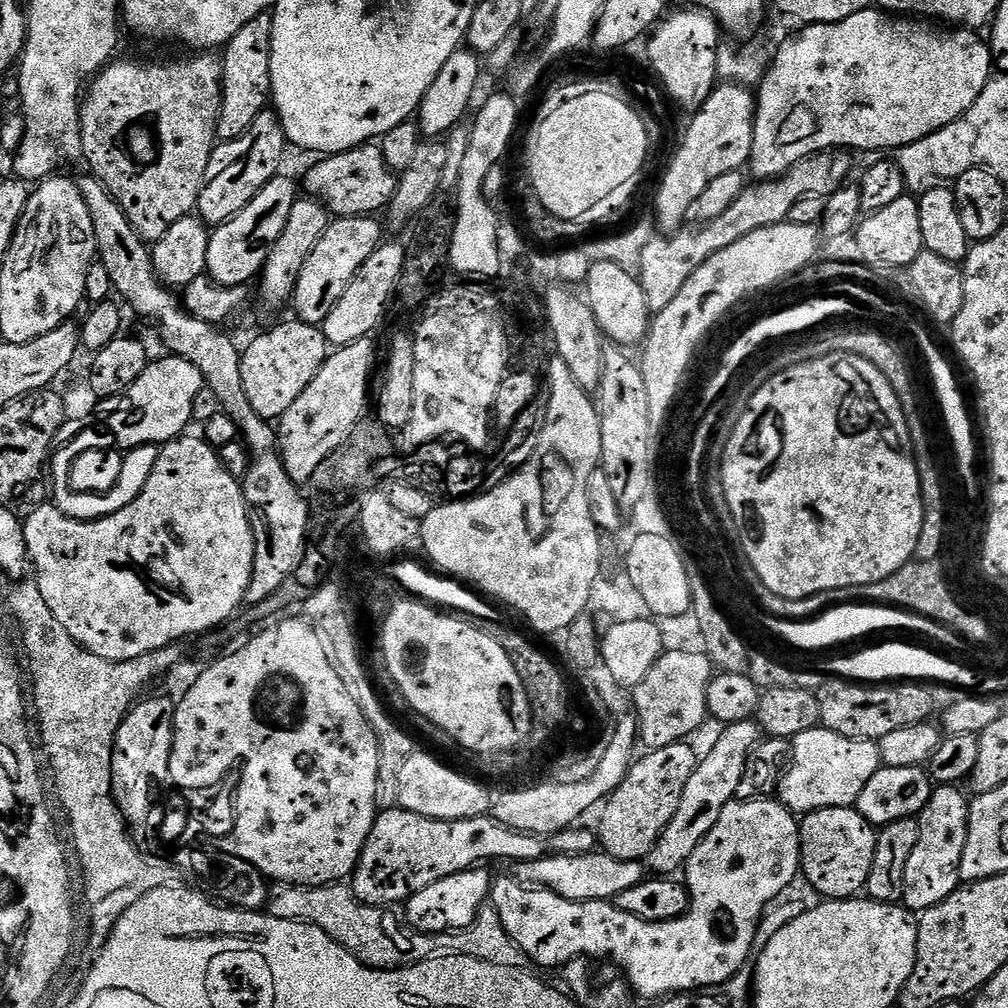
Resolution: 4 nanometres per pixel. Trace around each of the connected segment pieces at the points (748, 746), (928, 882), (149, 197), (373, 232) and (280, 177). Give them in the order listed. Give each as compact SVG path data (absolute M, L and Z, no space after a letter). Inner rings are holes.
M755 719L734 722L727 725L723 731L724 733L713 742L712 749L705 756L703 753L699 757L694 774L690 774L690 782L686 782L686 790L682 790L682 802L678 802L674 818L670 818L666 830L662 830L662 834L647 854L647 867L651 871L653 868L657 877L675 877L687 865L690 854L698 850L702 838L710 834L724 807L737 799L736 791L742 782L746 758L750 750L754 750L754 746L760 743L762 733Z
M940 786L935 789L919 814L920 829L918 842L910 854L910 862L906 862L906 882L904 883L903 907L913 914L930 910L930 906L938 906L938 902L946 902L950 894L959 888L960 863L962 850L966 850L966 834L968 833L969 797L960 793L956 786Z
M208 50L184 55L188 56L181 60L117 59L91 81L80 106L83 163L92 167L89 168L91 175L103 182L118 206L122 206L130 226L146 242L160 240L174 222L193 215L210 172L208 163L214 160L216 119L224 89L224 62Z
M341 216L333 219L326 226L322 238L318 238L318 246L314 246L314 251L310 258L306 258L306 266L302 266L302 274L298 274L296 289L292 292L290 301L291 307L296 307L295 319L303 324L323 325L324 319L338 306L338 298L350 286L350 278L374 254L374 250L380 247L382 237L380 237L379 219L372 216Z
M278 174L252 199L250 206L234 214L234 218L219 225L209 235L207 275L215 284L220 284L223 288L238 288L247 285L247 280L255 281L263 273L266 258L270 250L274 250L274 242L282 238L282 230L286 230L286 221L290 219L290 210L297 199L297 181L295 184L294 181L287 180L284 174Z

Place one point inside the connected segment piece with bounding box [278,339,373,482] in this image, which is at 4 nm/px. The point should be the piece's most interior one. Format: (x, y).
(329, 409)

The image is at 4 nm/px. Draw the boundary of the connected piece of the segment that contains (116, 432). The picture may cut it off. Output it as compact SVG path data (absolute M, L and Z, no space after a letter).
M164 354L161 360L153 359L149 363L142 378L138 378L127 392L101 399L98 416L108 423L117 449L129 450L147 444L163 446L169 440L185 435L187 428L184 427L193 423L194 398L198 398L198 390L205 386L204 375L198 366L186 362L181 356Z

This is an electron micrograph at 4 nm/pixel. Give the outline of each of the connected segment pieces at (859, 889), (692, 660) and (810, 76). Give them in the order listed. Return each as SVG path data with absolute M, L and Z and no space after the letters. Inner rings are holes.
M855 807L823 808L807 813L800 820L800 872L808 884L820 895L830 900L851 900L865 891L870 878L870 866L874 862L874 846L877 829L860 817Z
M665 651L658 662L650 666L650 674L646 674L634 690L634 715L638 736L645 749L679 744L689 739L688 735L708 716L706 690L713 675L712 664L704 654Z
M879 7L864 8L858 14L850 14L850 18L839 20L833 24L809 24L801 27L800 33L793 40L788 40L779 49L775 49L772 63L768 65L768 73L758 85L756 97L756 118L752 127L752 156L746 165L749 173L756 172L755 179L771 180L773 177L782 175L790 170L802 158L813 156L819 152L830 152L833 150L857 150L856 148L890 148L897 150L907 144L918 142L926 138L934 131L940 131L943 127L958 120L966 114L978 96L982 94L983 88L994 76L992 52L989 41L982 38L979 40L977 33L972 30L948 30L943 32L943 27L933 26L928 22L921 22L916 18L901 18L896 14L889 14Z

